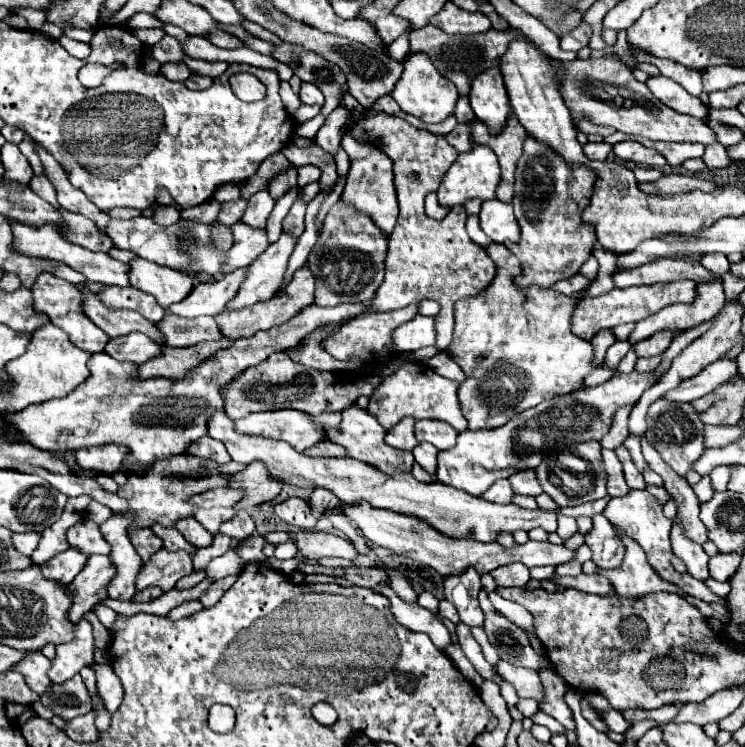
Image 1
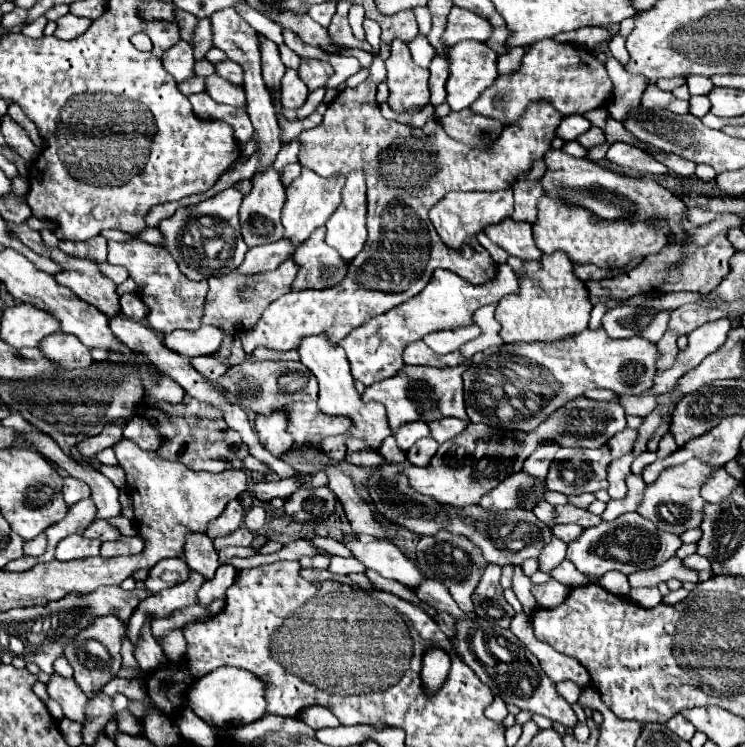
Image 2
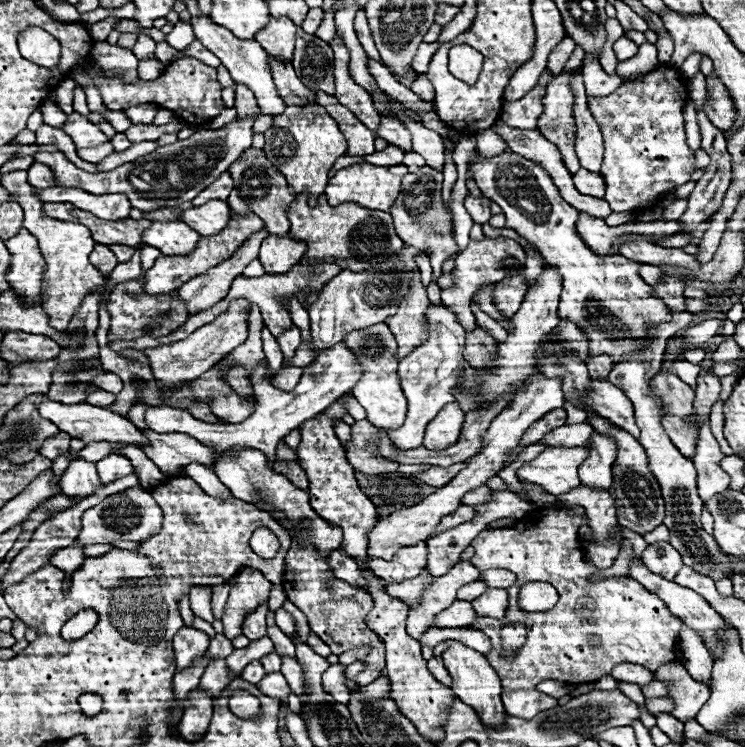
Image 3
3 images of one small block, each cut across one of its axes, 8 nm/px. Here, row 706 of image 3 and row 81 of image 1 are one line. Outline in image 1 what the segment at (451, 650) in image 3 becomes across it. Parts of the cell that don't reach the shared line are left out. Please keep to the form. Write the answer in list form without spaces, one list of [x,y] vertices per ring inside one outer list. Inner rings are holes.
[[[494,66],[484,74],[476,76],[472,80],[472,90],[468,98],[476,114],[476,120],[486,124],[492,134],[500,134],[512,112],[500,68]]]

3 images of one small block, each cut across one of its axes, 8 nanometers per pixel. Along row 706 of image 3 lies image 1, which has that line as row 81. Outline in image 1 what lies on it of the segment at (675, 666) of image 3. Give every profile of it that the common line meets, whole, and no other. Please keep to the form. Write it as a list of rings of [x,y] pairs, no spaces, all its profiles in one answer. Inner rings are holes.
[[[632,50],[632,56],[638,60],[638,62],[650,62],[650,64],[656,64],[660,74],[662,76],[668,76],[670,80],[678,82],[682,88],[686,88],[692,96],[700,96],[702,92],[702,78],[700,78],[700,72],[692,70],[692,68],[686,68],[678,62],[672,62],[672,60],[662,60],[662,58],[656,58],[648,52],[636,52]]]

